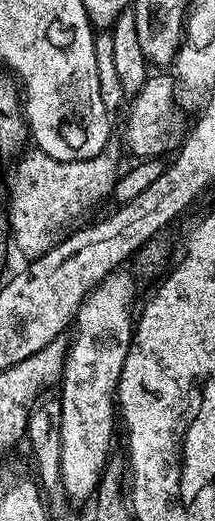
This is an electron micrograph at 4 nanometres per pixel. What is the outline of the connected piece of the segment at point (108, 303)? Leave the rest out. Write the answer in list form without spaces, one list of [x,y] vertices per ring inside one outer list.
[[[118,268],[107,275],[83,300],[77,309],[73,342],[68,343],[65,367],[59,383],[61,403],[61,447],[59,448],[59,468],[61,469],[61,489],[66,499],[73,502],[90,501],[96,495],[101,475],[110,461],[109,449],[113,446],[113,418],[115,422],[115,399],[117,385],[125,372],[125,361],[129,345],[133,342],[135,329],[135,282],[128,269]]]

